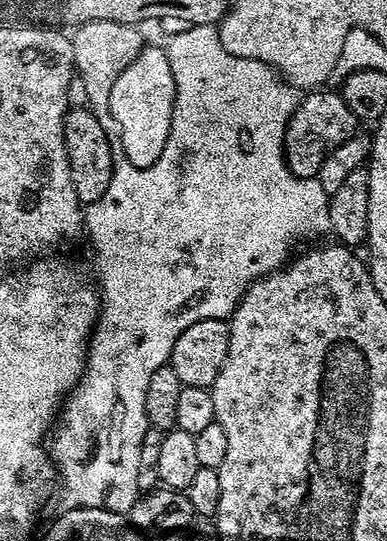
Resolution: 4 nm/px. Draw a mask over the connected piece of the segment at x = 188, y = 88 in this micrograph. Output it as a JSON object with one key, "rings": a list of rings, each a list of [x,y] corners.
{"rings":[[[100,21],[88,25],[80,25],[71,37],[71,46],[75,56],[77,76],[85,79],[85,91],[90,108],[94,109],[97,119],[101,119],[101,127],[111,140],[113,151],[113,175],[109,179],[109,191],[101,195],[85,209],[85,233],[91,236],[91,245],[95,248],[95,277],[99,294],[99,319],[95,322],[95,331],[91,334],[87,351],[87,363],[83,367],[83,378],[79,384],[67,394],[67,400],[61,406],[61,412],[53,426],[49,437],[49,456],[57,470],[57,485],[63,488],[63,497],[68,506],[76,509],[108,509],[110,513],[120,515],[130,514],[133,503],[139,498],[137,485],[137,459],[139,458],[139,439],[144,438],[148,431],[145,415],[145,391],[149,387],[149,378],[157,367],[168,364],[171,360],[173,343],[177,343],[177,335],[185,331],[193,323],[201,319],[227,319],[239,305],[239,300],[245,295],[247,288],[260,277],[274,273],[283,268],[285,262],[292,256],[291,244],[295,237],[303,241],[306,237],[319,237],[329,230],[329,215],[325,204],[325,194],[318,179],[301,179],[287,169],[287,160],[283,158],[283,135],[287,121],[292,111],[299,106],[301,97],[294,85],[287,84],[270,65],[257,59],[245,59],[225,51],[219,42],[219,30],[213,25],[193,25],[191,30],[172,36],[165,45],[169,67],[172,68],[173,79],[176,81],[175,107],[172,111],[171,130],[167,146],[161,151],[160,158],[149,167],[133,167],[125,157],[122,147],[121,127],[113,119],[109,109],[109,93],[114,80],[121,75],[129,62],[128,55],[115,49],[115,41],[107,37],[109,27]]]}

